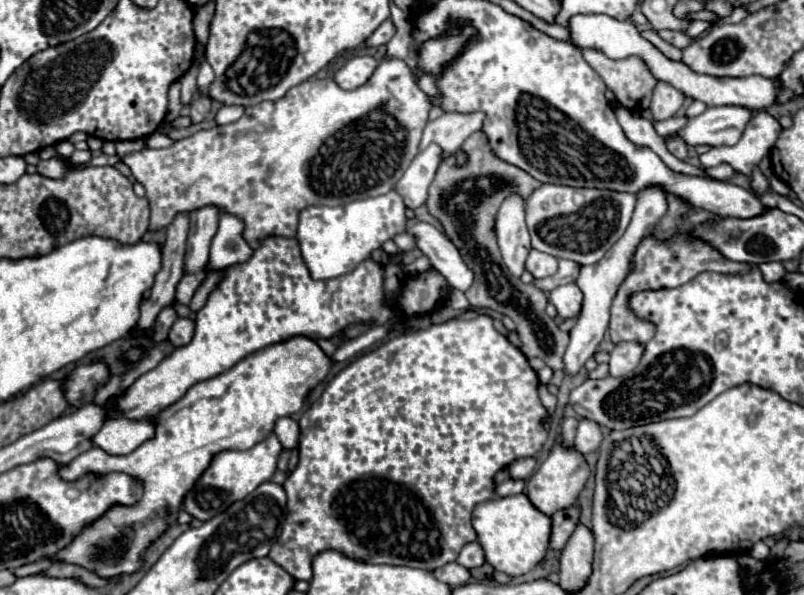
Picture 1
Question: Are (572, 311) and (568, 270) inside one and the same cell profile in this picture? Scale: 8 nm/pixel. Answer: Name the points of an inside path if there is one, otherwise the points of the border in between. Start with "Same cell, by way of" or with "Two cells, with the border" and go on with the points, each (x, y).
Two cells, with the border (547, 292), (553, 290), (553, 288), (556, 288), (557, 286), (562, 286), (563, 284), (576, 283)

